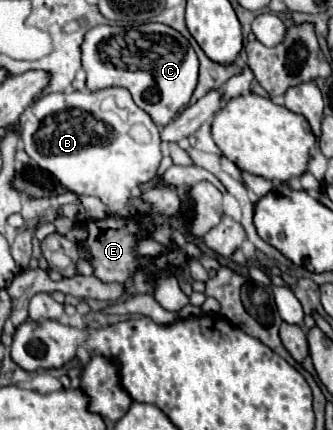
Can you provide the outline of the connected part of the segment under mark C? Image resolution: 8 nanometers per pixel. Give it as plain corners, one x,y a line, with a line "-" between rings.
144,23
132,29
120,29
118,25
98,25
90,29
82,43
82,67
88,75
86,87
90,91
108,87
128,89
134,103
146,111
156,125
168,125
184,107
188,107
198,83
198,59
194,49
176,29
162,23

